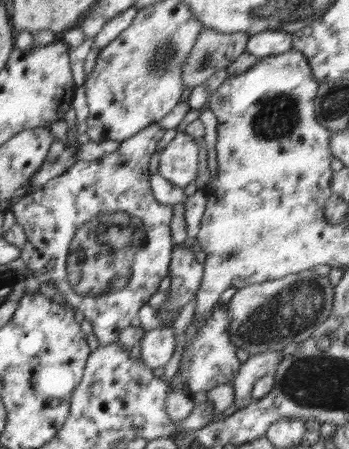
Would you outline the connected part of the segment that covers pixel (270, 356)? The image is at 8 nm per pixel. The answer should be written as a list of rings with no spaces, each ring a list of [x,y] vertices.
[[[266,351],[258,355],[251,355],[241,363],[240,369],[231,381],[234,387],[234,404],[238,409],[246,407],[253,402],[250,393],[255,381],[264,377],[267,373],[274,373],[278,364],[282,361],[281,351]]]

